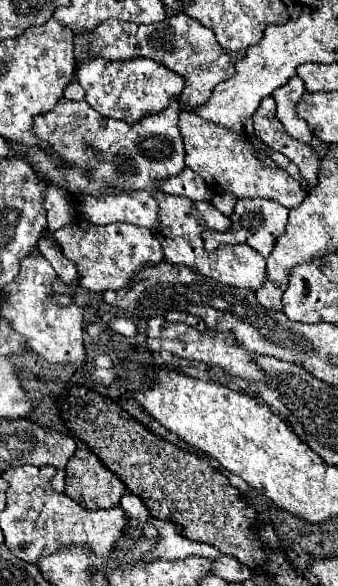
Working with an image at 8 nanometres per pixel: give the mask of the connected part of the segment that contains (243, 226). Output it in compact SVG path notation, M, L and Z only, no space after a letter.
M238 199L234 213L230 215L230 231L228 233L218 233L218 231L204 231L202 239L204 239L204 249L210 251L210 245L234 245L234 243L244 243L250 245L254 251L258 251L260 255L268 257L272 253L272 247L276 243L276 239L284 233L286 227L286 219L288 219L288 209L280 207L280 203L272 201L272 199Z

